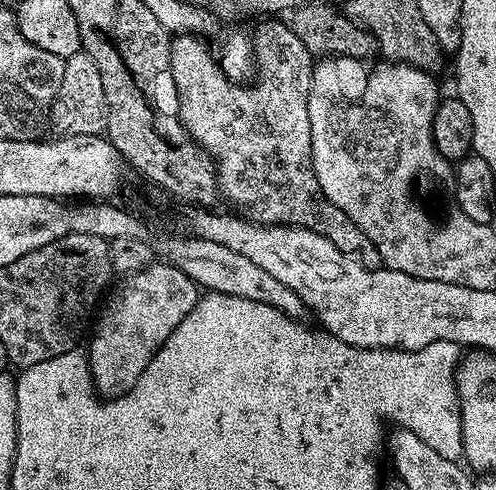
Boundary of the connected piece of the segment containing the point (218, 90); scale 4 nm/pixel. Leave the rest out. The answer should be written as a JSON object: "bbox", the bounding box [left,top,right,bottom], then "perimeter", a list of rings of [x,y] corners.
{"bbox":[170,19,383,269],"perimeter":[[[266,19],[252,33],[256,80],[253,83],[230,81],[221,64],[210,54],[210,49],[193,32],[175,36],[170,42],[170,74],[174,80],[172,89],[178,95],[178,118],[198,147],[214,162],[218,175],[218,191],[234,205],[239,205],[241,216],[257,221],[260,225],[295,225],[298,229],[316,231],[324,235],[340,252],[369,269],[383,268],[380,251],[320,191],[320,183],[312,167],[310,154],[311,127],[308,123],[308,91],[310,76],[314,70],[312,55],[300,39],[292,32],[289,24],[278,19]]]}

